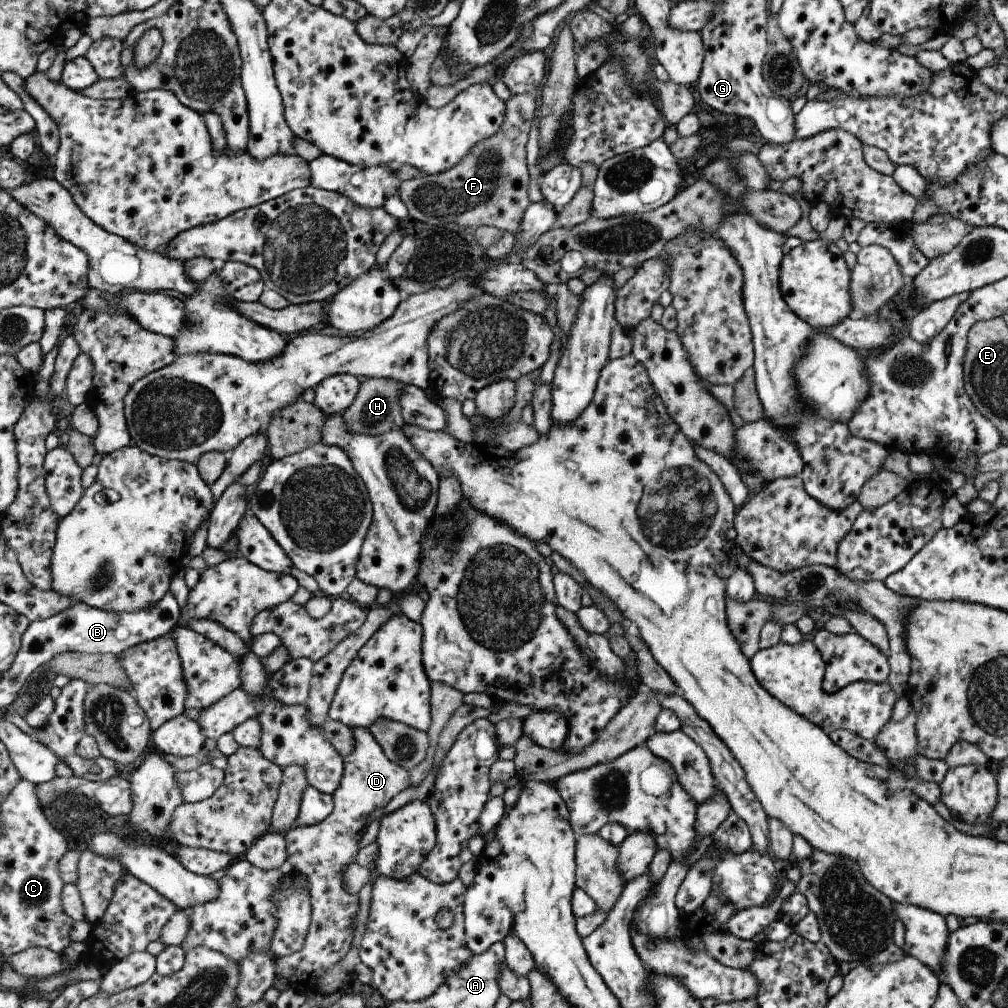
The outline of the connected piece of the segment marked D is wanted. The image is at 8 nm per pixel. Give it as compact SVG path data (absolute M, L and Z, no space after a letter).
M352 728L351 732L353 732L354 741L353 752L342 758L343 774L339 786L331 794L333 802L331 814L318 824L294 826L283 834L284 842L287 844L286 867L292 868L294 872L304 876L310 897L310 922L303 949L287 957L275 958L276 976L280 975L287 979L290 988L297 992L312 990L316 980L322 976L325 970L333 967L350 949L353 932L352 918L358 911L358 896L349 895L342 888L343 868L354 863L358 852L358 842L368 824L365 820L373 812L377 812L377 808L384 808L395 795L408 788L409 785L408 772L385 758L381 748L366 728Z

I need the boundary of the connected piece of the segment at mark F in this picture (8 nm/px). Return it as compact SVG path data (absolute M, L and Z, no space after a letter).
M533 94L511 95L504 102L504 116L500 129L492 136L477 142L455 166L435 175L418 175L416 178L401 181L398 196L405 204L407 220L430 225L454 223L458 226L475 228L486 225L500 229L502 232L509 232L511 235L517 233L524 211L530 204L527 199L530 179L526 166L525 145L532 121L537 116L537 105Z

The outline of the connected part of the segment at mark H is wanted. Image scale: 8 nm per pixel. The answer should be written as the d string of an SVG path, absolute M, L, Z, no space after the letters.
M392 379L360 380L360 386L353 403L341 414L346 430L355 435L380 436L388 431L401 430L404 426L401 419L398 397L401 383Z

